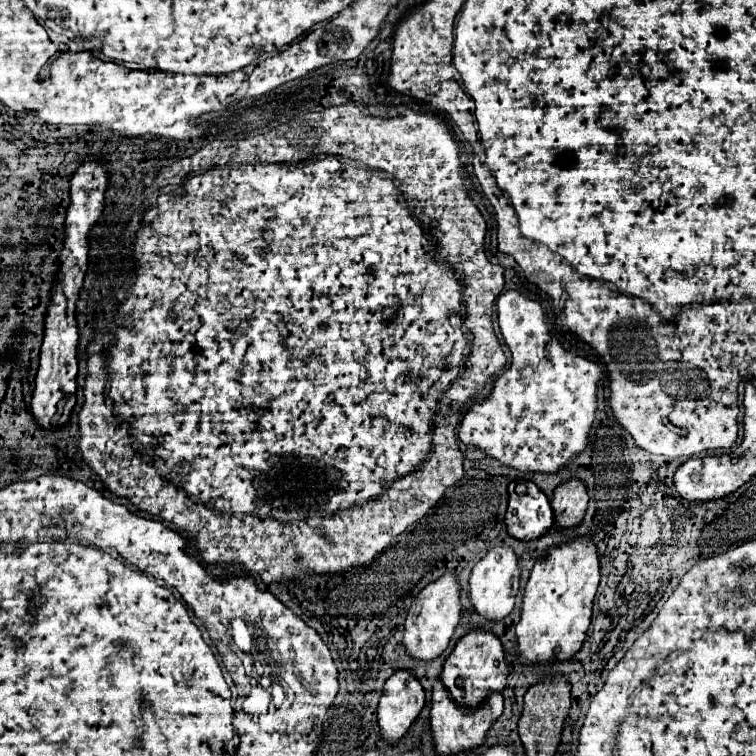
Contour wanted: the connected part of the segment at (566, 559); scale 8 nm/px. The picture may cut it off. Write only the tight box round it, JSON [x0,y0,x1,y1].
[517,534,599,662]

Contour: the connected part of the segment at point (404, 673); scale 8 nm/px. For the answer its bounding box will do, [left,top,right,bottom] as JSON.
[377,670,425,742]

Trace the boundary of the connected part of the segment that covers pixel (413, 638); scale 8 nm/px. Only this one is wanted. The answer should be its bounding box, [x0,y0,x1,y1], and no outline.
[403,574,461,660]

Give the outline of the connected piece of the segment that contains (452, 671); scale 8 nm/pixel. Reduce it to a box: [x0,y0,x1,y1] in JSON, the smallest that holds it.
[441,628,509,706]

